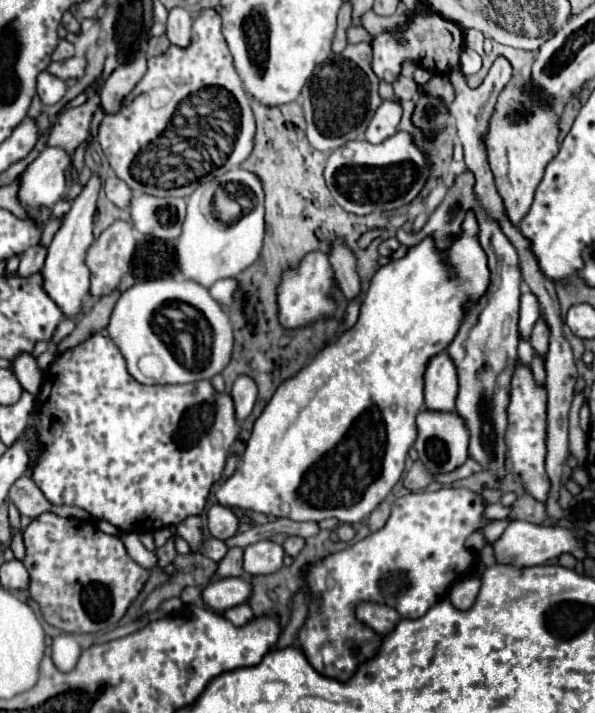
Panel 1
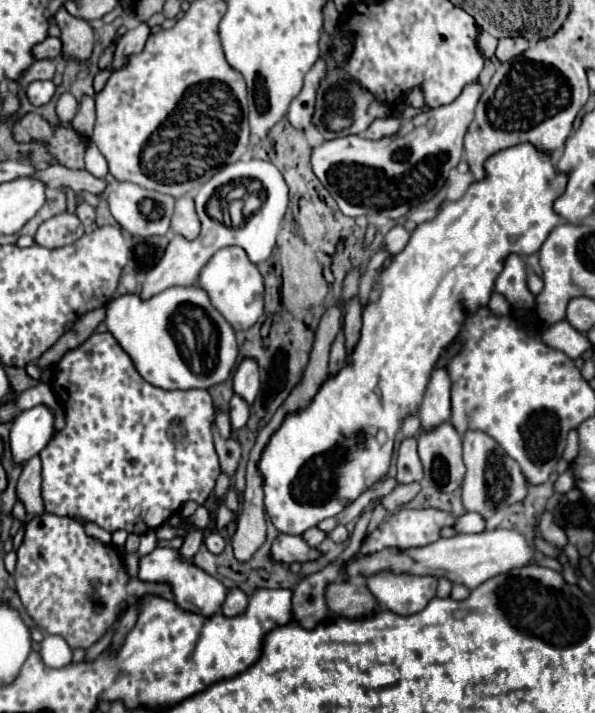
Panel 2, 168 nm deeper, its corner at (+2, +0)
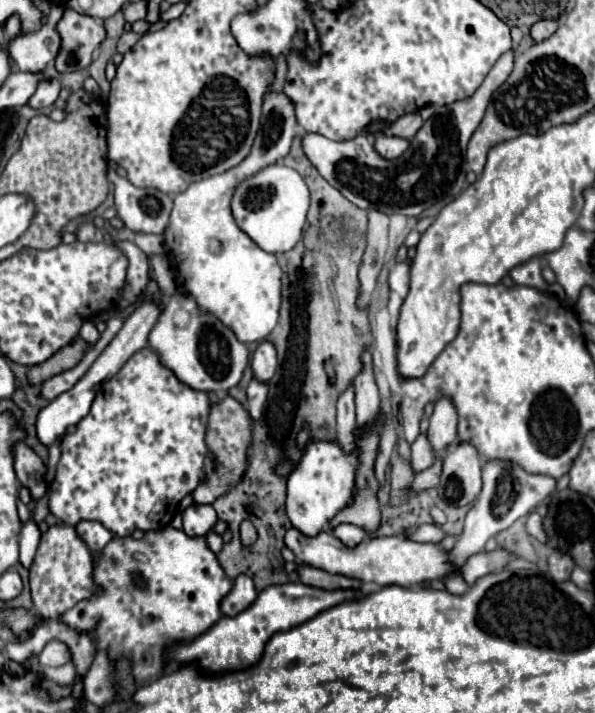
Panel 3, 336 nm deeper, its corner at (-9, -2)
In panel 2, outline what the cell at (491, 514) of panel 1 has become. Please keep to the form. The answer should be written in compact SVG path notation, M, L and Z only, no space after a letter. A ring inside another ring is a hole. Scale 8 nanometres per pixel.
M465 513L463 517L457 519L453 529L457 533L481 533L485 529L485 519L477 513Z

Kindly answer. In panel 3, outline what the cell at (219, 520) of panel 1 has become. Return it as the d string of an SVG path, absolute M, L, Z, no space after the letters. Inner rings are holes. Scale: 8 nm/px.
M192 505L182 513L182 519L184 519L182 531L188 537L204 537L218 521L212 505Z

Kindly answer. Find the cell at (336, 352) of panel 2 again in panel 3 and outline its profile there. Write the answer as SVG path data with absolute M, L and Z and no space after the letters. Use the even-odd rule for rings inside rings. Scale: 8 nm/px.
M348 385L340 397L338 397L338 421L336 421L336 433L340 445L344 449L352 449L352 429L356 427L356 415L354 415L354 387Z

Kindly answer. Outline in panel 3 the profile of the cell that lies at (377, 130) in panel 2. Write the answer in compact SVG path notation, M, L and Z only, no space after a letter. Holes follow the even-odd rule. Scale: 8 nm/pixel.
M380 133L374 141L374 147L382 157L392 159L392 157L400 157L400 153L404 153L404 149L408 147L408 141L402 137L390 137L390 135Z

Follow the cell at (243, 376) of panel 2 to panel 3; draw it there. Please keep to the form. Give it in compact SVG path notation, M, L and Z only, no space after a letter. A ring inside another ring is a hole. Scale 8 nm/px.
M262 341L252 355L254 379L258 379L262 383L268 383L272 379L274 369L276 369L276 349L274 349L272 343Z

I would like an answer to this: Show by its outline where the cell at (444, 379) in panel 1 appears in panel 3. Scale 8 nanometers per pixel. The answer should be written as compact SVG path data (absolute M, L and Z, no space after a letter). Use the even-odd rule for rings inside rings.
M440 397L434 405L434 413L430 417L428 441L436 453L442 453L450 443L458 439L458 411L450 397Z

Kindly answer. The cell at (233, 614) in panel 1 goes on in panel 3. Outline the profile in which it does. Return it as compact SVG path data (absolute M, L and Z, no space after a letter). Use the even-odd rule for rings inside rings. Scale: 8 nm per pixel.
M240 575L236 577L234 581L234 587L232 591L228 593L228 597L224 597L224 601L220 603L220 609L224 615L238 615L242 611L246 611L254 599L256 599L256 589L254 589L254 583L248 575Z

